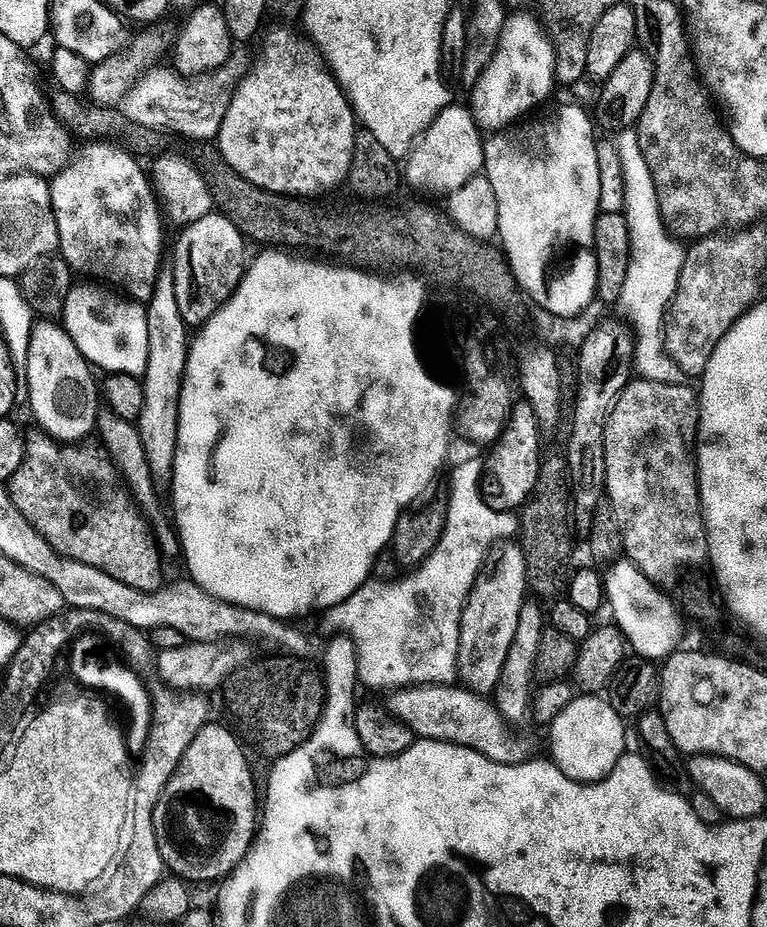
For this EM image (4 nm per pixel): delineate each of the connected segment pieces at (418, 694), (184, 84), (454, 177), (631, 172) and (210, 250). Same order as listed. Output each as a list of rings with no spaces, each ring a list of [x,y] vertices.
[[[424,685],[399,691],[390,710],[413,735],[423,740],[446,741],[448,744],[473,749],[499,764],[523,761],[523,742],[510,735],[505,719],[495,705],[485,697],[462,686]]]
[[[246,48],[233,49],[230,59],[220,68],[192,79],[182,77],[175,69],[156,66],[131,88],[120,107],[121,112],[143,128],[158,130],[174,138],[180,136],[188,142],[211,143],[219,137],[233,94],[253,67],[254,57],[248,51]]]
[[[458,104],[449,105],[409,149],[404,167],[405,183],[407,180],[416,190],[444,196],[452,195],[470,180],[479,177],[484,168],[484,146],[471,111]]]
[[[639,145],[622,146],[620,156],[625,176],[624,217],[630,228],[632,257],[630,274],[626,274],[626,290],[622,309],[626,320],[636,334],[635,371],[643,379],[674,384],[678,380],[676,363],[667,357],[664,350],[664,316],[672,304],[678,290],[678,278],[686,255],[685,249],[679,248],[677,241],[669,234],[660,217],[660,202],[649,167]]]
[[[219,212],[210,213],[202,220],[194,222],[177,236],[179,238],[170,270],[174,274],[178,310],[189,329],[198,330],[241,284],[241,278],[247,271],[248,242],[238,228]]]

